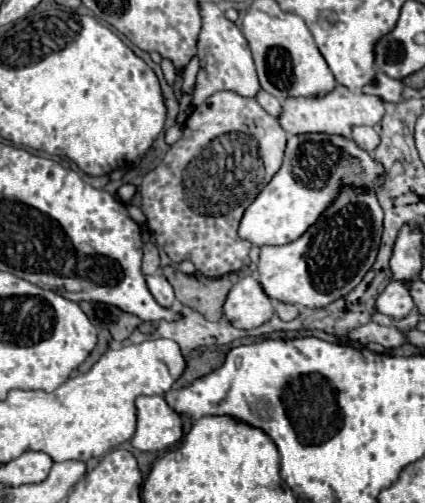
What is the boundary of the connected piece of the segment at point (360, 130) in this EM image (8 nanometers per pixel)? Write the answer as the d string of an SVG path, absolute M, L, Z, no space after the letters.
M357 127L357 129L353 129L351 137L361 149L365 149L369 153L379 145L379 135L375 133L373 127Z

